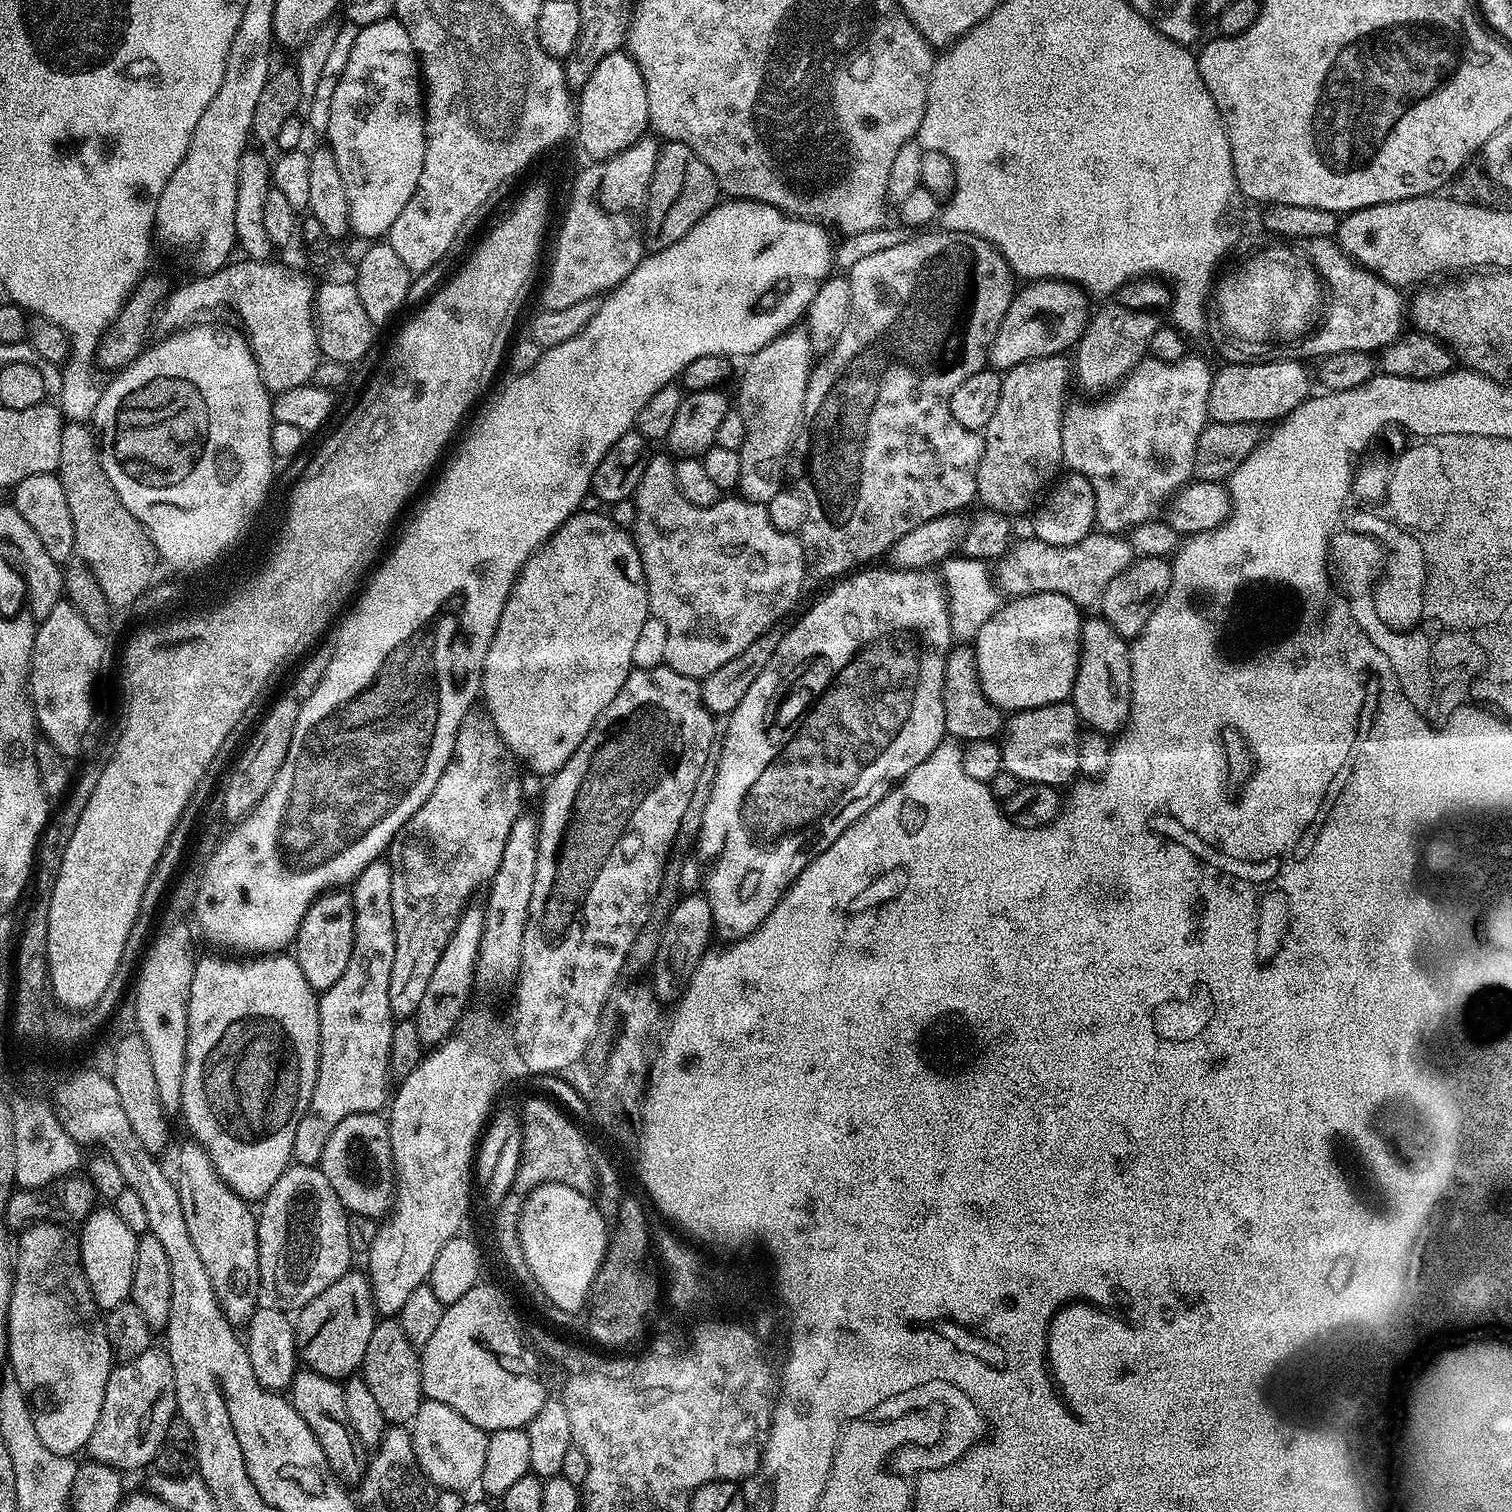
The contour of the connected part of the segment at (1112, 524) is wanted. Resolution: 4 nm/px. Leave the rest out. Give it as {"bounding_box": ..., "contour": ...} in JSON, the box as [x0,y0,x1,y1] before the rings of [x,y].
{"bounding_box":[1062,354,1213,534],"contour":[[[1192,354],[1185,355],[1183,360],[1179,360],[1178,362],[1162,362],[1161,360],[1154,360],[1151,358],[1145,358],[1140,361],[1139,364],[1136,365],[1135,368],[1132,369],[1131,372],[1128,373],[1127,376],[1124,377],[1123,380],[1120,381],[1118,387],[1109,395],[1107,398],[1109,400],[1104,400],[1101,404],[1096,404],[1093,408],[1076,408],[1067,413],[1064,418],[1064,429],[1062,430],[1062,454],[1064,455],[1063,463],[1067,465],[1069,469],[1073,472],[1077,472],[1080,475],[1084,475],[1090,482],[1090,486],[1093,487],[1094,498],[1096,499],[1096,519],[1095,519],[1095,527],[1099,529],[1101,532],[1106,532],[1109,534],[1128,534],[1131,533],[1133,528],[1138,527],[1138,525],[1146,522],[1147,520],[1157,519],[1161,515],[1162,509],[1171,501],[1172,497],[1176,495],[1177,492],[1180,491],[1181,488],[1184,487],[1185,484],[1189,483],[1193,479],[1194,476],[1194,450],[1198,446],[1198,438],[1202,434],[1202,430],[1204,429],[1204,425],[1209,423],[1210,417],[1208,415],[1208,395],[1210,394],[1210,386],[1212,385],[1212,377],[1213,373],[1211,371],[1208,372],[1208,368],[1203,364],[1202,361],[1199,360],[1198,357],[1192,356]]]}

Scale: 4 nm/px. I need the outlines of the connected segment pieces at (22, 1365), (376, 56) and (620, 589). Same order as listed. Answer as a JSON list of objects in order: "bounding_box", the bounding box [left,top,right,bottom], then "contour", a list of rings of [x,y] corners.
[{"bounding_box":[6,1222,114,1456],"contour":[[[45,1222],[42,1224],[32,1224],[29,1228],[19,1233],[20,1249],[14,1252],[14,1275],[12,1278],[12,1293],[8,1303],[8,1348],[6,1362],[8,1362],[10,1374],[22,1386],[26,1394],[28,1404],[32,1408],[32,1417],[34,1418],[34,1430],[38,1430],[38,1438],[42,1438],[42,1446],[59,1456],[77,1455],[76,1451],[87,1449],[90,1434],[94,1434],[94,1426],[98,1426],[98,1414],[102,1414],[102,1398],[106,1398],[106,1382],[110,1378],[114,1367],[114,1357],[112,1347],[108,1341],[108,1333],[98,1330],[98,1320],[96,1324],[96,1315],[98,1309],[92,1300],[90,1286],[84,1277],[84,1270],[80,1267],[80,1249],[77,1241],[72,1240],[59,1228],[59,1223]]]},{"bounding_box":[326,18,424,241],"contour":[[[395,18],[379,20],[363,25],[354,38],[354,47],[346,61],[346,70],[334,86],[334,98],[330,98],[330,126],[326,133],[327,147],[337,160],[337,168],[345,183],[346,198],[349,199],[349,222],[351,231],[365,236],[365,241],[387,237],[394,218],[402,214],[410,194],[422,178],[424,161],[424,102],[420,61],[410,42],[410,34]]]},{"bounding_box":[482,510,650,778],"contour":[[[578,510],[525,562],[524,568],[520,571],[520,577],[516,580],[506,606],[502,610],[502,618],[498,618],[498,630],[494,630],[494,638],[486,654],[482,677],[483,707],[492,716],[498,734],[508,743],[508,749],[511,750],[513,757],[525,769],[528,767],[530,771],[544,776],[543,778],[551,777],[552,773],[557,772],[572,757],[576,747],[586,738],[586,734],[590,734],[590,726],[594,726],[598,714],[602,714],[602,710],[606,710],[606,706],[614,702],[614,694],[622,690],[626,678],[634,671],[632,666],[634,645],[638,639],[638,633],[642,631],[642,622],[646,622],[646,618],[650,615],[647,607],[648,587],[640,555],[636,549],[636,541],[625,529],[618,527],[612,521],[611,515],[603,511]]]}]

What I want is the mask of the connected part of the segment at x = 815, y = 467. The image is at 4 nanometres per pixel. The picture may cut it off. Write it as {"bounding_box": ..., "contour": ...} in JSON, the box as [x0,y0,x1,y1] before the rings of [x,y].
{"bounding_box":[798,230,1014,578],"contour":[[[924,230],[919,234],[912,234],[909,240],[904,240],[901,244],[880,248],[853,262],[852,269],[846,272],[850,290],[849,317],[846,318],[842,334],[837,337],[832,348],[820,356],[821,360],[819,357],[812,373],[808,375],[802,417],[803,427],[808,427],[808,461],[804,464],[804,473],[801,474],[798,485],[798,491],[806,502],[806,522],[798,535],[804,551],[804,563],[811,575],[813,572],[816,576],[843,578],[863,569],[883,552],[884,555],[891,553],[898,538],[910,534],[910,530],[922,526],[922,522],[930,522],[930,518],[938,518],[951,512],[960,512],[971,500],[977,499],[976,475],[984,449],[984,437],[981,433],[966,430],[958,426],[958,422],[954,422],[954,414],[950,414],[950,394],[954,394],[954,390],[958,390],[959,384],[966,382],[970,374],[985,367],[988,345],[1000,328],[1002,318],[1006,318],[1006,310],[1014,295],[1014,273],[1008,267],[1007,260],[982,238],[965,232],[932,231]]]}

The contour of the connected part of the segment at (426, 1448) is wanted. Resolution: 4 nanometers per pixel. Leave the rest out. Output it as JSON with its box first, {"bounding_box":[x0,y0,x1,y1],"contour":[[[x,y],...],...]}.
{"bounding_box":[410,1399,489,1494],"contour":[[[425,1399],[421,1404],[418,1414],[411,1422],[410,1431],[414,1442],[414,1454],[418,1458],[422,1470],[437,1489],[464,1494],[467,1493],[467,1488],[475,1489],[479,1485],[482,1466],[486,1462],[489,1433],[474,1426],[474,1422],[466,1422],[466,1418],[462,1418],[462,1414],[458,1414],[458,1410],[450,1410],[450,1406],[442,1406],[442,1402],[434,1402],[430,1399]]]}

